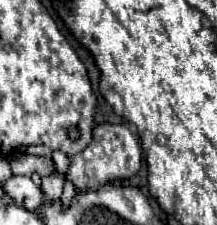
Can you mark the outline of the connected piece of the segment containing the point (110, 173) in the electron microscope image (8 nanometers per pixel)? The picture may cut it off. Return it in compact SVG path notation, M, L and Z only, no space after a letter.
M100 123L94 125L92 129L90 145L80 153L70 155L68 171L60 177L64 181L70 181L78 191L96 191L96 187L104 187L104 183L116 183L134 177L140 165L142 165L142 151L136 133L126 125Z

